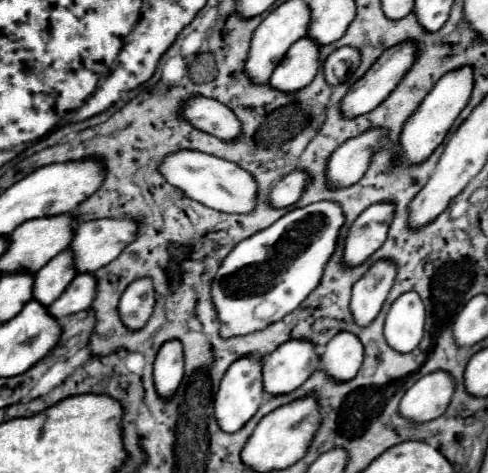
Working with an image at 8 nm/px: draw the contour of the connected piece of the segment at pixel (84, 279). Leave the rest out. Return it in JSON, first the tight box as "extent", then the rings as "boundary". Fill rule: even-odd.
{"extent":[49,273,97,319],"boundary":[[[79,273],[63,295],[49,305],[49,313],[55,319],[63,319],[69,313],[89,309],[97,295],[97,277],[93,273]]]}

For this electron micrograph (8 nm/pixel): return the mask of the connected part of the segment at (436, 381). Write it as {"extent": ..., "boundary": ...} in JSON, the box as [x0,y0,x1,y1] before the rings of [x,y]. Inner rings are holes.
{"extent":[399,371,455,423],"boundary":[[[433,371],[421,377],[401,399],[399,413],[415,423],[437,419],[445,413],[455,391],[455,379],[447,371]]]}

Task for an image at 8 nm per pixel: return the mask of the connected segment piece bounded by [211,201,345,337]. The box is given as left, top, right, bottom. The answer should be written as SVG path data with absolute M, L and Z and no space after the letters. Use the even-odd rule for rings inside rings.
M317 201L307 207L289 211L271 227L243 239L225 257L211 285L213 303L217 309L217 317L221 321L221 333L225 337L247 335L247 333L265 329L267 325L283 319L287 313L297 309L301 301L319 285L323 277L323 269L337 249L337 239L339 239L339 231L343 223L345 223L345 213L337 201Z

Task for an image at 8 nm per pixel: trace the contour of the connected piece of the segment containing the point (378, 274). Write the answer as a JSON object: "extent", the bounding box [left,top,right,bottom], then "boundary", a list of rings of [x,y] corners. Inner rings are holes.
{"extent":[351,259,397,325],"boundary":[[[379,259],[353,285],[351,311],[357,325],[369,325],[377,317],[393,287],[395,275],[397,265],[391,259]]]}

